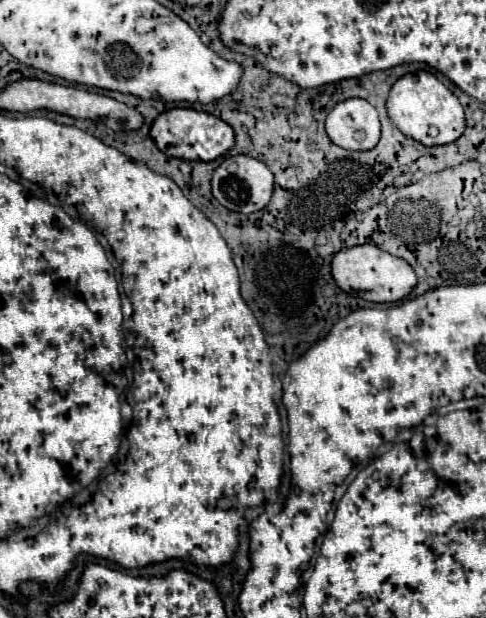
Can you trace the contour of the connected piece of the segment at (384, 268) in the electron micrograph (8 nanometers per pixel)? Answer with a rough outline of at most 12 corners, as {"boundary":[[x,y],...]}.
{"boundary":[[376,245],[332,257],[336,285],[352,297],[392,303],[416,273]]}

